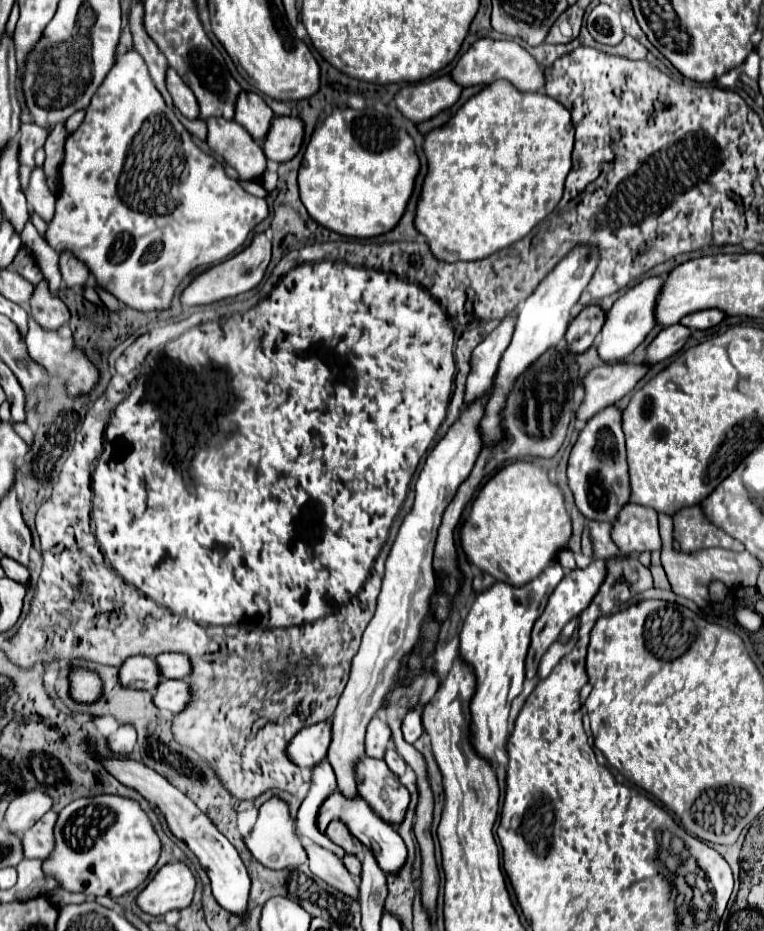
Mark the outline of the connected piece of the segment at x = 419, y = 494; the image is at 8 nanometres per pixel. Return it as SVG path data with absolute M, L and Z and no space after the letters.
M487 398L471 404L463 414L459 414L457 422L449 428L443 440L433 448L427 456L423 470L417 478L415 486L415 504L407 518L403 520L397 540L387 558L387 570L383 576L383 588L377 600L377 610L373 620L363 632L359 652L353 658L351 678L343 690L339 706L333 714L333 738L327 752L327 760L337 778L337 792L345 798L353 800L359 796L357 792L357 762L365 758L365 732L371 718L383 708L391 686L399 680L403 658L409 656L411 648L419 638L419 628L423 618L427 616L429 598L435 590L435 574L431 568L433 550L437 532L441 526L441 518L449 502L453 500L457 488L469 476L479 450L479 420L483 416L483 406Z

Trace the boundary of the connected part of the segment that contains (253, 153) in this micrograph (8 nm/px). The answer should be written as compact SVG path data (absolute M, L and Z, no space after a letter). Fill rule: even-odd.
M207 118L207 146L235 168L241 180L257 180L265 172L261 144L233 120Z

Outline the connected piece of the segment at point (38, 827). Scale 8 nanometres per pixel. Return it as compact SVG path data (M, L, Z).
M49 810L41 820L23 834L23 856L25 858L45 858L53 846L53 826L55 812Z

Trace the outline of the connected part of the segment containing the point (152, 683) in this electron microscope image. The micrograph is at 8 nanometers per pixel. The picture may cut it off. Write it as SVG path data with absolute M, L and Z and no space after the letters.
M145 656L127 658L127 662L123 662L123 666L119 668L119 678L127 688L149 690L149 692L155 692L161 682L157 662Z

